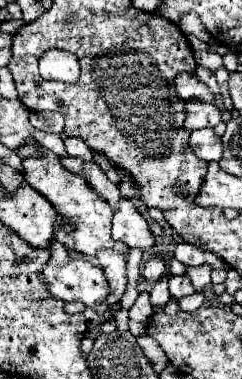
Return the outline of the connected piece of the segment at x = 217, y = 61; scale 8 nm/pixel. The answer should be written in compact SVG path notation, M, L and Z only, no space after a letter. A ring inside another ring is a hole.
M195 52L195 62L197 62L197 66L205 66L209 70L215 70L215 68L223 66L221 56L215 54L215 52Z

